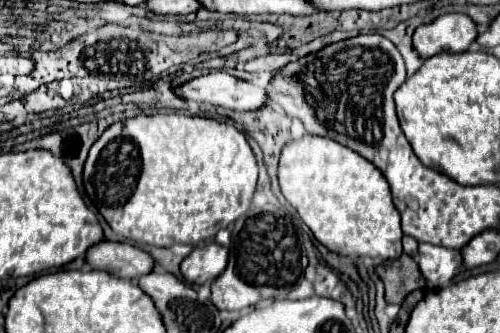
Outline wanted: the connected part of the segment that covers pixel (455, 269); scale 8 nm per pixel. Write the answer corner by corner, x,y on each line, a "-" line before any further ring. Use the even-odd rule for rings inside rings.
420,244
420,270
428,280
430,290
446,287
462,272
462,256
458,250

